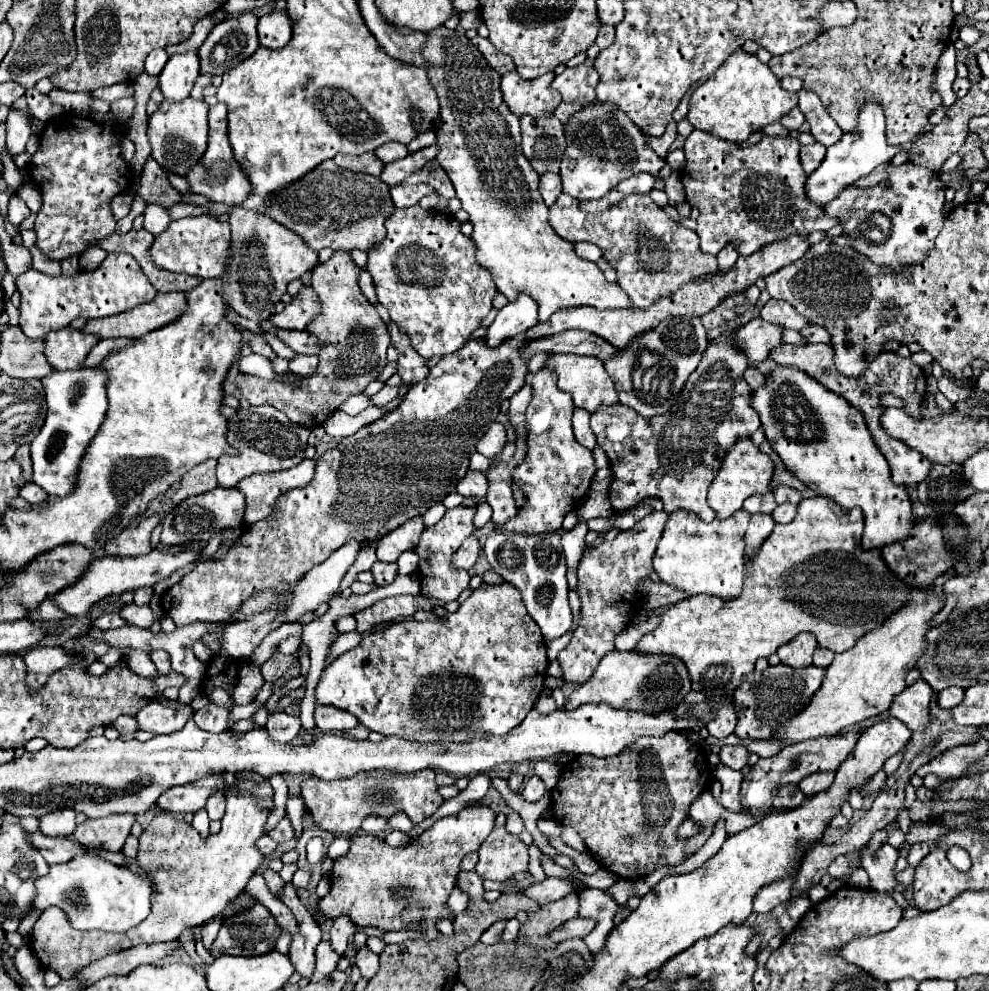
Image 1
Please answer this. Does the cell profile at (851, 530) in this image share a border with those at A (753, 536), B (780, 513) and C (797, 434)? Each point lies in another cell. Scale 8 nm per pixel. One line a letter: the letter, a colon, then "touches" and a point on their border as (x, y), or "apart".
A: touches (762, 543)
B: touches (791, 520)
C: touches (836, 503)

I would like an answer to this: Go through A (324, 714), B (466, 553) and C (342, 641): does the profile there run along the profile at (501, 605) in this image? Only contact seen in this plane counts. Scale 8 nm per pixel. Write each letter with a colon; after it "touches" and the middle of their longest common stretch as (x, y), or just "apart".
A: touches (340, 709)
B: apart
C: touches (346, 651)

